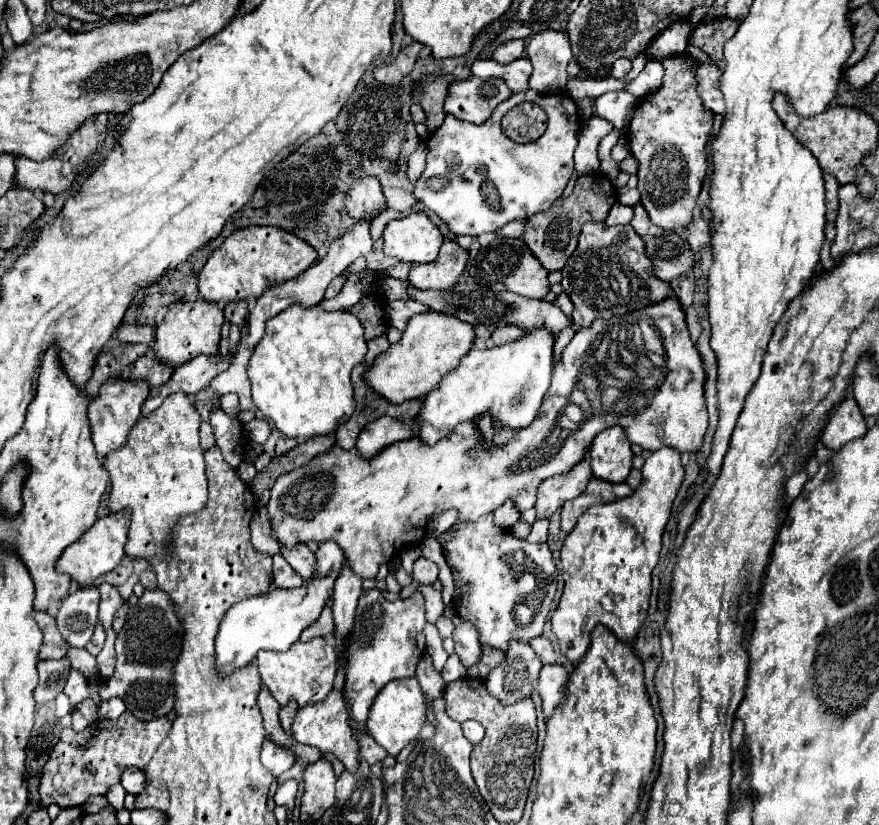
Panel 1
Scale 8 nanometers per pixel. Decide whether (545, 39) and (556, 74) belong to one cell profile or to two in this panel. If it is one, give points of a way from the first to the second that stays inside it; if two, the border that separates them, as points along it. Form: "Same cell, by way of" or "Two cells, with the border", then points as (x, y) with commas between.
Same cell, by way of (551, 57)

